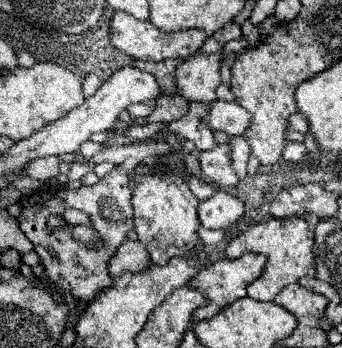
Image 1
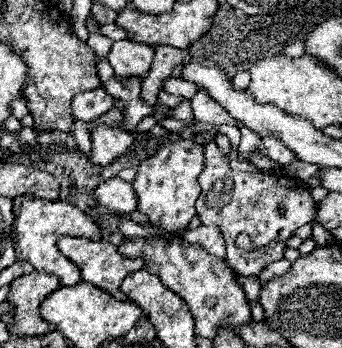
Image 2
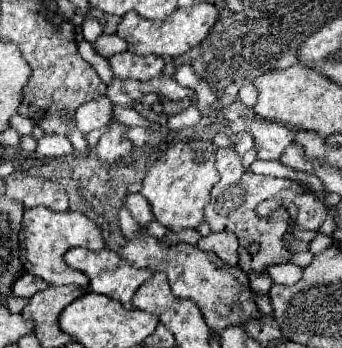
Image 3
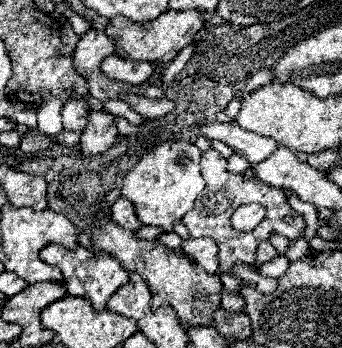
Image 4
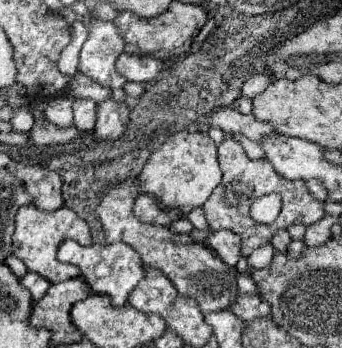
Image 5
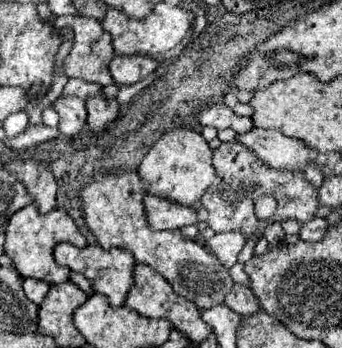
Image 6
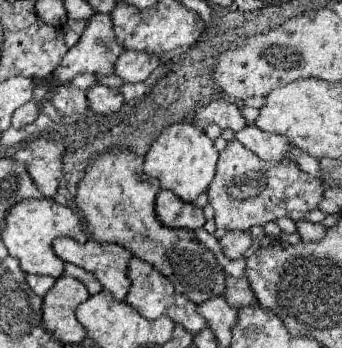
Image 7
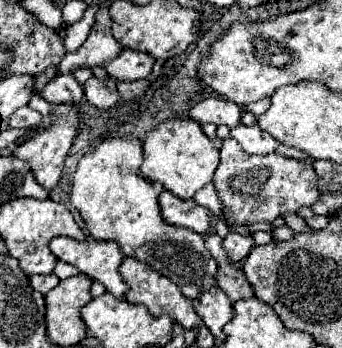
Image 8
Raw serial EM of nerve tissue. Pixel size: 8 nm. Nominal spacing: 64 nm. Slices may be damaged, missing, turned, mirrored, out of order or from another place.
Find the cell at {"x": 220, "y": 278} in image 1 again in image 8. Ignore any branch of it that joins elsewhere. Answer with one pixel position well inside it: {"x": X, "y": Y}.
{"x": 103, "y": 261}

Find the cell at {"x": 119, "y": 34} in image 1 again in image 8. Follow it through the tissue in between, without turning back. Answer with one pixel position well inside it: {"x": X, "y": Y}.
{"x": 163, "y": 28}

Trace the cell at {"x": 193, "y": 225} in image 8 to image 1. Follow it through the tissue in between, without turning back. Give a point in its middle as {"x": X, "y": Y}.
{"x": 221, "y": 211}

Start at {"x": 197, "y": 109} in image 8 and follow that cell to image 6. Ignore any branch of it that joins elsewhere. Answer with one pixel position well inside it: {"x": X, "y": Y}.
{"x": 220, "y": 116}

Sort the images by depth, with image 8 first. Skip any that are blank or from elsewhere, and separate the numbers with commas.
8, 7, 6, 5, 4, 3, 2, 1

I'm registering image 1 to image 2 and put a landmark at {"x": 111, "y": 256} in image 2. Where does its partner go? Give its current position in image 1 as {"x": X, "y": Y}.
{"x": 218, "y": 271}

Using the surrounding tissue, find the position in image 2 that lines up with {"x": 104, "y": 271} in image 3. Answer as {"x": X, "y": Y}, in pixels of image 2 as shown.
{"x": 92, "y": 260}

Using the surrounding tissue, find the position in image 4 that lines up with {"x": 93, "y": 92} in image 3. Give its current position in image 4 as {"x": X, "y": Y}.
{"x": 80, "y": 94}

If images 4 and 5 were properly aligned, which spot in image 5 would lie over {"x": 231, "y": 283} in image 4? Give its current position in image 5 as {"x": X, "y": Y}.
{"x": 253, "y": 275}

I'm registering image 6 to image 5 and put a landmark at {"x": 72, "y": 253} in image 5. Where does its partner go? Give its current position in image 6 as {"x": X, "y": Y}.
{"x": 70, "y": 258}

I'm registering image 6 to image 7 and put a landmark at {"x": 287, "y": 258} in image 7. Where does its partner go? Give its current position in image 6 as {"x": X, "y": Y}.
{"x": 285, "y": 256}

